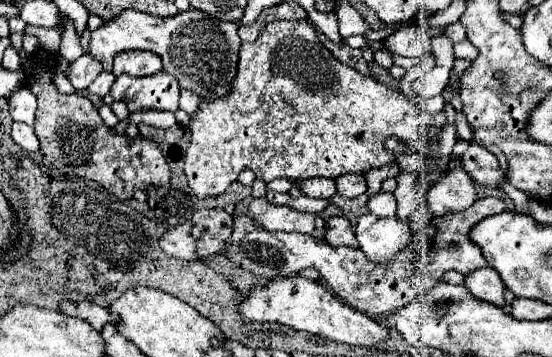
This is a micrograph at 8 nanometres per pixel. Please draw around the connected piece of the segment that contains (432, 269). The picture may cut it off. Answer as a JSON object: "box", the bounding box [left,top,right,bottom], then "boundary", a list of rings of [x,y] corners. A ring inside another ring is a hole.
{"box":[221,197,505,317],"boundary":[[[485,197],[477,199],[473,207],[465,209],[463,213],[435,217],[431,223],[433,235],[411,243],[405,251],[397,253],[389,265],[373,265],[361,249],[347,245],[329,247],[325,239],[315,239],[305,233],[269,233],[267,229],[261,229],[249,215],[241,213],[233,221],[233,233],[229,241],[225,241],[221,255],[225,255],[233,265],[267,279],[297,275],[299,271],[313,267],[321,273],[331,291],[343,299],[343,303],[361,313],[367,313],[369,317],[387,317],[389,313],[409,305],[409,301],[413,301],[413,297],[417,297],[421,291],[439,283],[443,271],[455,269],[467,275],[473,269],[485,267],[487,261],[481,253],[481,247],[469,239],[469,233],[481,219],[501,211],[505,211],[501,199]]]}

